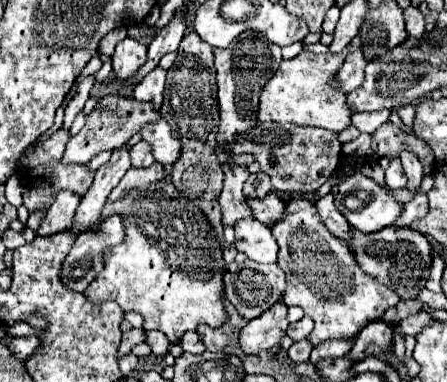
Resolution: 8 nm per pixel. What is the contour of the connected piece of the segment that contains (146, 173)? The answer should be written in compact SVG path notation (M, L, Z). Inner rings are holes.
M153 163L151 167L133 168L131 167L125 177L121 179L121 183L113 189L113 193L109 195L109 201L119 201L123 199L127 193L131 193L133 189L146 187L147 185L157 183L163 179L163 165L161 163ZM159 165L159 169L157 169Z

